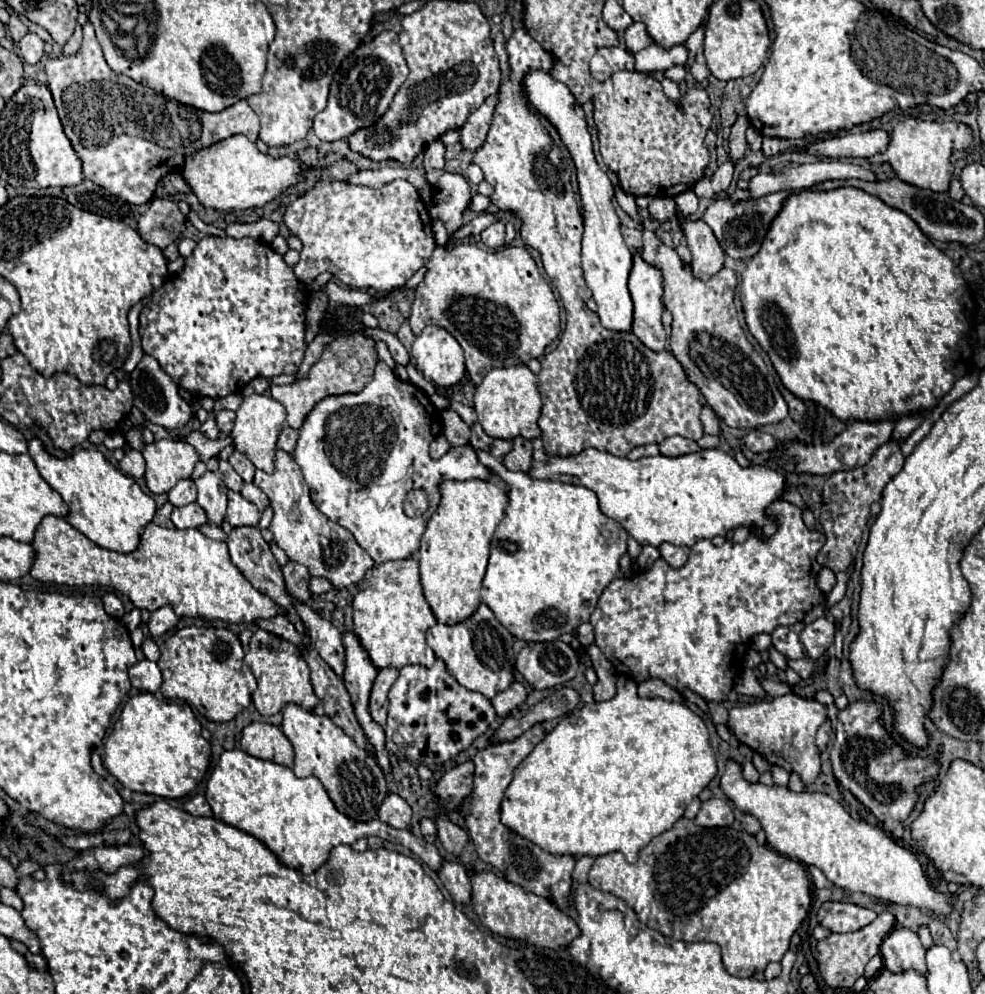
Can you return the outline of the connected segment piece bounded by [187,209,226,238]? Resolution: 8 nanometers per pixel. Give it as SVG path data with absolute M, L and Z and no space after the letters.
M192 209L189 212L187 219L193 224L196 229L198 229L202 233L214 236L217 235L221 238L226 237L225 230L216 228L213 225L205 224Z

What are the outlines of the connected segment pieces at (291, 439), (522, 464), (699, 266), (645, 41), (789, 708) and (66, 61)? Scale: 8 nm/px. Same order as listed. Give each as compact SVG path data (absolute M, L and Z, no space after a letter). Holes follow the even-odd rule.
M284 425L282 433L278 437L278 449L284 449L284 451L292 453L294 445L296 445L296 439L298 439L298 431L292 429L292 427L288 427L288 425Z
M514 437L514 449L504 457L504 465L510 471L524 471L532 469L532 441L524 437Z
M688 221L682 227L688 249L692 251L692 273L694 277L708 281L724 267L724 251L716 241L712 229L704 221Z
M632 23L624 31L624 41L626 41L626 47L628 47L630 53L638 53L644 47L648 47L648 45L654 43L652 37L648 35L648 31L646 31L646 25L642 25L642 23Z
M794 693L760 701L746 707L730 707L728 727L736 739L762 755L768 763L800 775L804 787L812 785L820 775L820 755L816 749L816 731L826 721L826 707L814 699L802 699Z
M90 21L84 25L80 51L48 59L44 69L64 133L82 159L86 179L108 189L126 203L148 203L158 181L172 171L180 173L184 169L184 157L190 153L206 149L232 135L246 135L252 143L258 139L260 121L246 101L210 113L186 107L126 75L114 73L102 55ZM144 137L158 137L158 143Z

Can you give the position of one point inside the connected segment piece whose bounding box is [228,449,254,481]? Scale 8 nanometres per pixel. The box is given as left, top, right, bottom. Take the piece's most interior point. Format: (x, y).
(243, 465)

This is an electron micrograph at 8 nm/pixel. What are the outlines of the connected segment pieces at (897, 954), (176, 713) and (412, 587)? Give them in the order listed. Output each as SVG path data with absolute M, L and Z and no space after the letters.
M894 927L882 941L880 953L884 965L892 973L900 973L906 969L916 969L926 975L926 949L922 947L918 935L906 927Z
M138 693L130 697L130 701L124 705L120 719L116 721L112 733L108 735L106 747L104 747L104 767L130 791L138 793L150 793L164 799L182 799L190 795L196 785L206 777L212 757L210 743L202 737L202 727L192 713L190 705L186 703L168 703L160 701L150 693Z
M386 561L366 571L366 577L358 583L358 591L352 601L354 633L366 647L372 663L382 667L402 669L408 663L418 663L430 667L436 661L434 651L426 643L426 631L436 623L436 617L424 599L418 561Z

